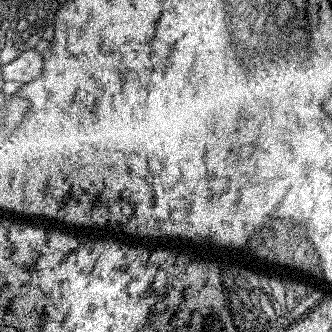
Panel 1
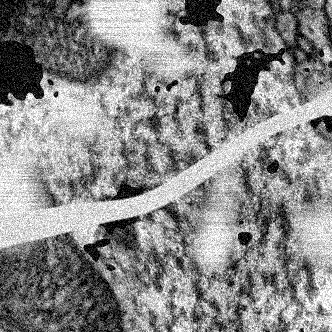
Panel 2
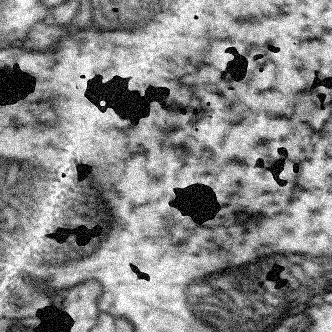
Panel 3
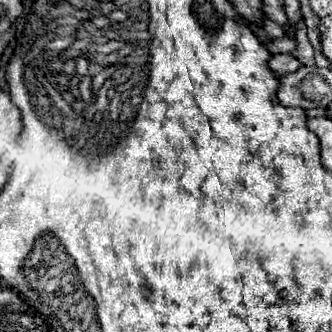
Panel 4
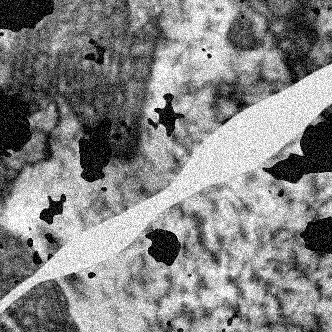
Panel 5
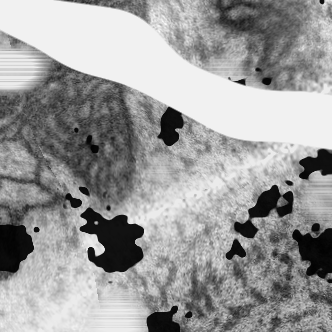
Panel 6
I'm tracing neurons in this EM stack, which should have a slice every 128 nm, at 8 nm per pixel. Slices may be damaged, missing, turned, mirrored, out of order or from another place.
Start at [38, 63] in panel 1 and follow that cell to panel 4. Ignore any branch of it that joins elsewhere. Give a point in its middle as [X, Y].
[246, 1]

